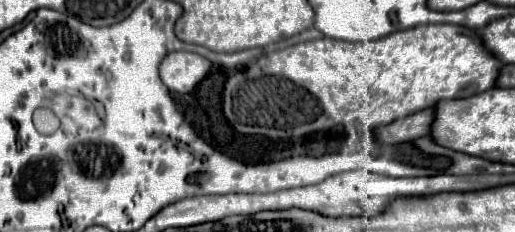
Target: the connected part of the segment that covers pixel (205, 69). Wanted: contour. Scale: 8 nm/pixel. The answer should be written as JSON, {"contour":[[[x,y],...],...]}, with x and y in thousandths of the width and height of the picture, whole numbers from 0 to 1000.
{"contour":[[[367,220],[328,228],[309,280],[317,358],[340,401],[371,401],[402,332],[406,306],[410,263]]]}

